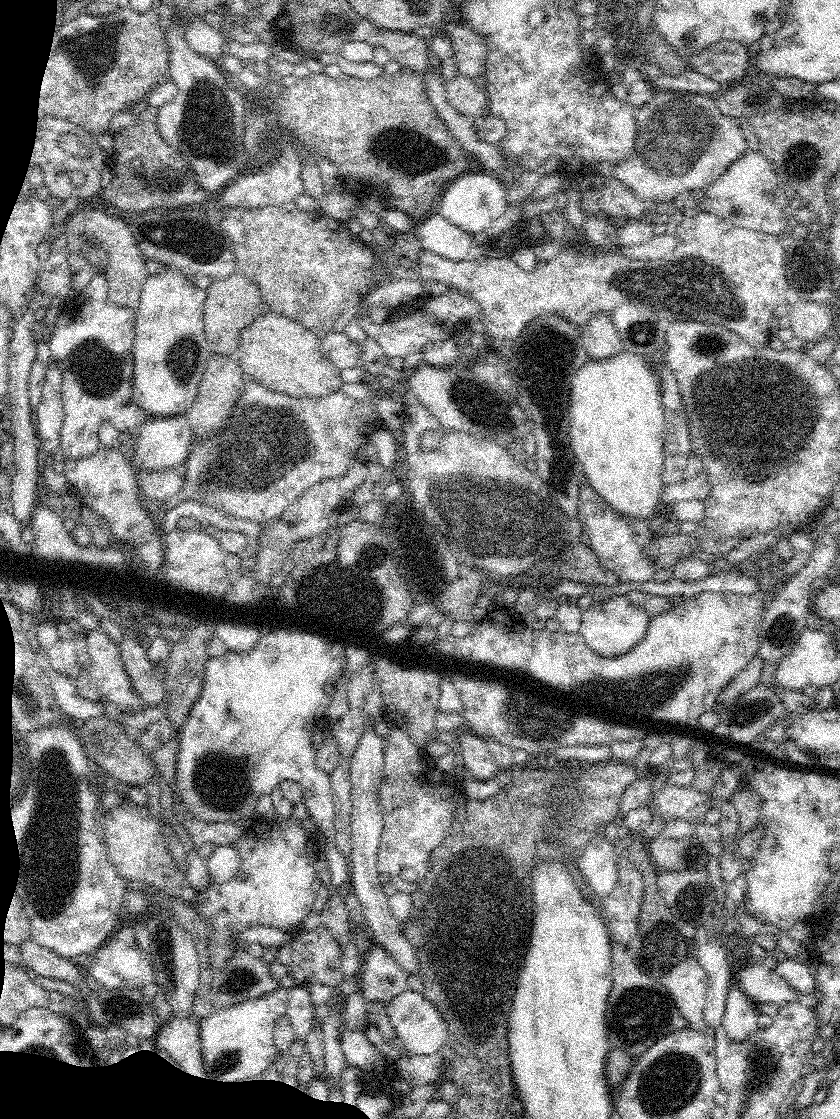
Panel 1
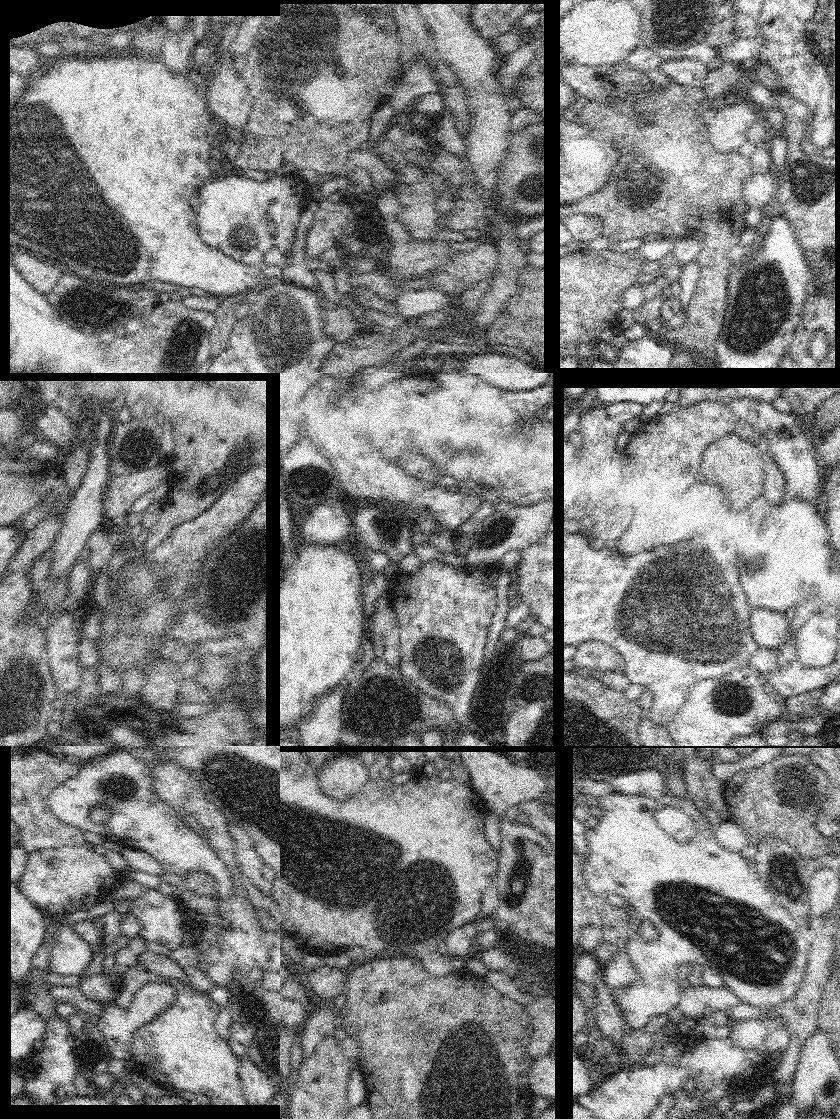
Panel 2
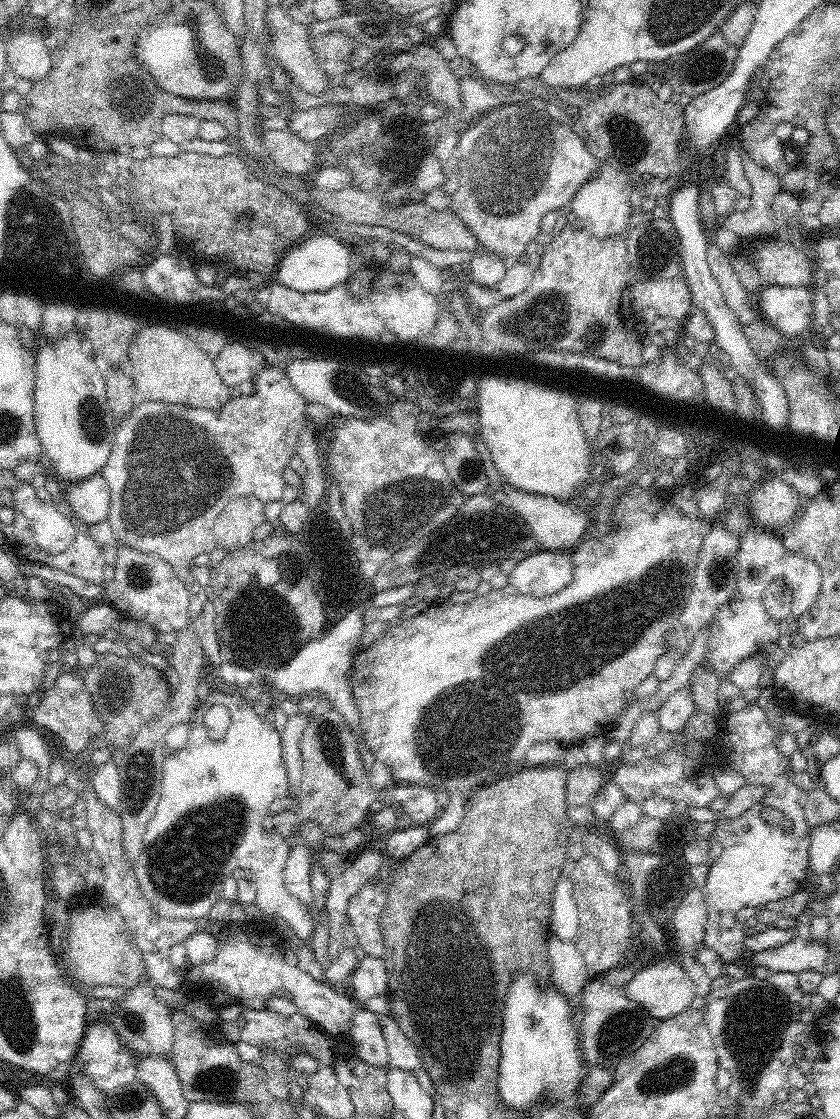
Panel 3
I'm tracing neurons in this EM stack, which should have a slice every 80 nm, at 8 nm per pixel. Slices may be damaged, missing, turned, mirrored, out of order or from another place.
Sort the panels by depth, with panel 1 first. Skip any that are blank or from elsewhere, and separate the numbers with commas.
1, 3, 2

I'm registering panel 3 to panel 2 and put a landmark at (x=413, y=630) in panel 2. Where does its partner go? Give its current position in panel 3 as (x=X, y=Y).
(x=429, y=472)

